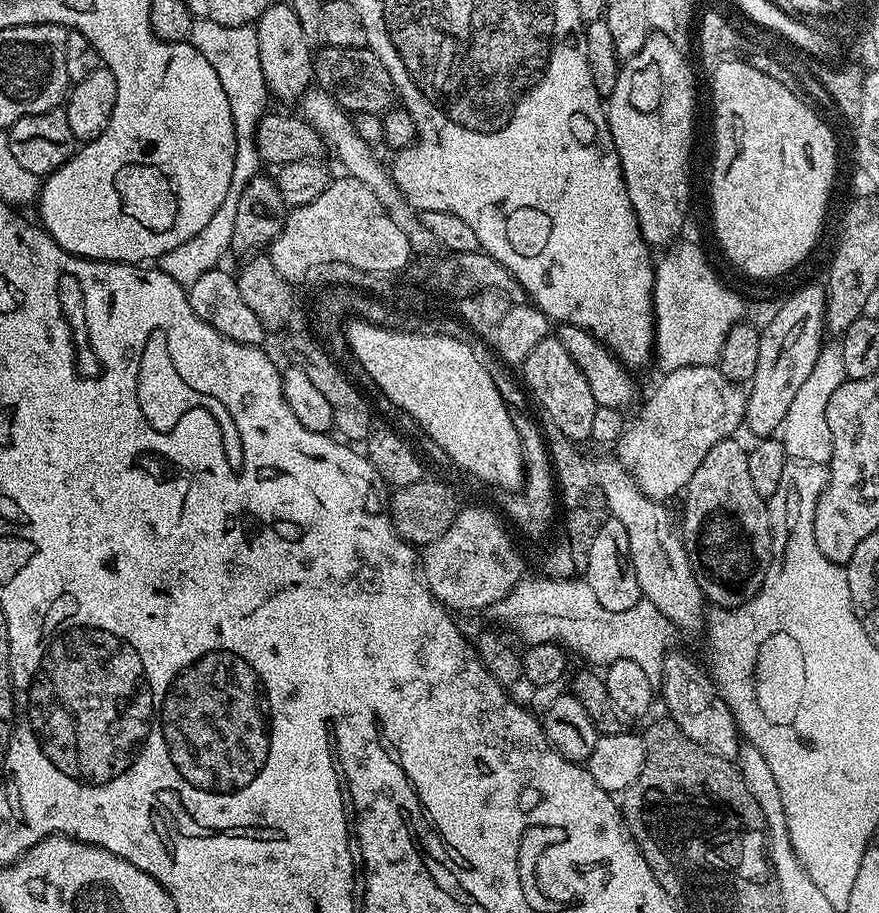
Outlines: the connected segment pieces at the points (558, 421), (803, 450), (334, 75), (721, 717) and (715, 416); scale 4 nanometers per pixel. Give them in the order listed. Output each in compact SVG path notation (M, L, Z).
M550 334L542 338L538 346L534 346L534 351L524 359L522 371L529 394L540 403L553 429L575 442L583 442L584 439L587 441L594 430L594 414L598 405L594 402L594 393L586 377L582 375L582 370L578 370L578 362L570 358L556 335Z
M828 343L821 347L816 369L810 374L808 381L798 390L794 402L790 402L790 410L786 414L783 427L788 428L786 447L789 457L804 460L807 464L827 465L832 458L832 439L830 438L830 422L826 422L826 402L830 402L830 394L838 390L845 380L842 366L842 350L839 343Z
M365 46L362 48L329 48L321 47L315 53L312 62L312 74L319 91L329 92L333 98L340 103L340 107L349 114L361 112L362 114L374 114L380 116L388 111L397 103L398 93L386 66L373 53L371 48Z
M675 650L669 651L664 658L660 671L658 692L664 695L667 715L698 746L723 760L735 761L742 747L742 733L736 727L730 706L720 697L720 692L709 673L699 668L688 656Z
M686 366L682 370L674 370L663 377L664 381L652 392L652 397L640 408L640 413L632 420L632 425L621 431L619 440L615 441L615 459L634 478L634 482L650 498L668 502L671 496L679 497L688 487L690 478L694 478L694 470L706 458L707 452L718 442L735 437L736 431L744 424L744 411L748 401L745 389L726 378L719 367Z

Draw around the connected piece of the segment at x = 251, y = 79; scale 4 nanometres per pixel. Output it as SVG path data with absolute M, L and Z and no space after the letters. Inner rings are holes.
M196 18L193 19L188 40L192 47L200 51L202 58L206 58L206 62L210 62L210 67L214 69L214 74L218 74L218 82L222 82L222 86L226 90L226 98L230 102L230 118L234 118L236 157L234 158L234 174L230 182L230 190L226 194L226 202L222 202L222 206L218 206L218 210L214 210L214 218L210 218L210 222L206 222L206 226L202 230L198 230L198 234L194 234L194 238L190 238L190 242L182 242L182 246L170 250L165 256L161 256L158 261L158 266L163 272L170 274L170 278L174 278L174 282L185 286L198 282L198 278L202 278L202 274L206 274L211 268L217 267L221 263L220 259L223 258L224 251L229 251L232 248L234 218L238 214L238 198L242 198L242 190L246 190L246 186L252 179L261 175L262 172L260 151L256 145L256 131L260 125L260 119L270 108L270 105L268 105L270 93L266 78L262 74L262 58L258 58L258 34L255 27L247 24L242 26L222 26L218 22Z

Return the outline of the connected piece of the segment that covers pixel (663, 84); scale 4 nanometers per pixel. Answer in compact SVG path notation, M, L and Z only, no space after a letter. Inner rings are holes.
M650 34L642 50L621 63L618 86L614 86L614 94L606 97L608 129L614 138L634 214L649 246L671 245L679 237L676 235L683 230L684 219L688 216L688 171L692 168L692 115L696 112L696 88L692 85L692 68L672 40L675 39L668 34Z

